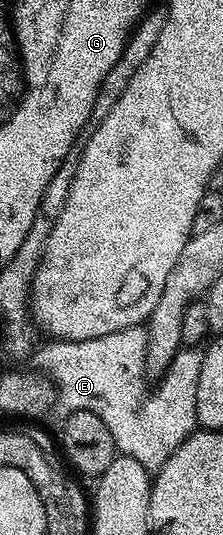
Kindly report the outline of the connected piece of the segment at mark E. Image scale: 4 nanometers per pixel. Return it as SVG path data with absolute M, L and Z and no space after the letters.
M137 326L114 334L102 334L102 338L53 339L45 348L37 347L31 353L30 361L33 369L39 370L52 381L61 413L90 410L90 414L98 414L102 422L112 426L117 453L134 458L134 462L142 462L145 470L154 474L166 462L166 458L170 458L170 454L174 454L174 450L178 450L178 446L182 446L182 442L186 442L186 438L197 431L198 374L202 370L202 355L195 347L181 347L170 366L159 377L160 385L149 396L144 396L144 351L147 345L147 331Z

